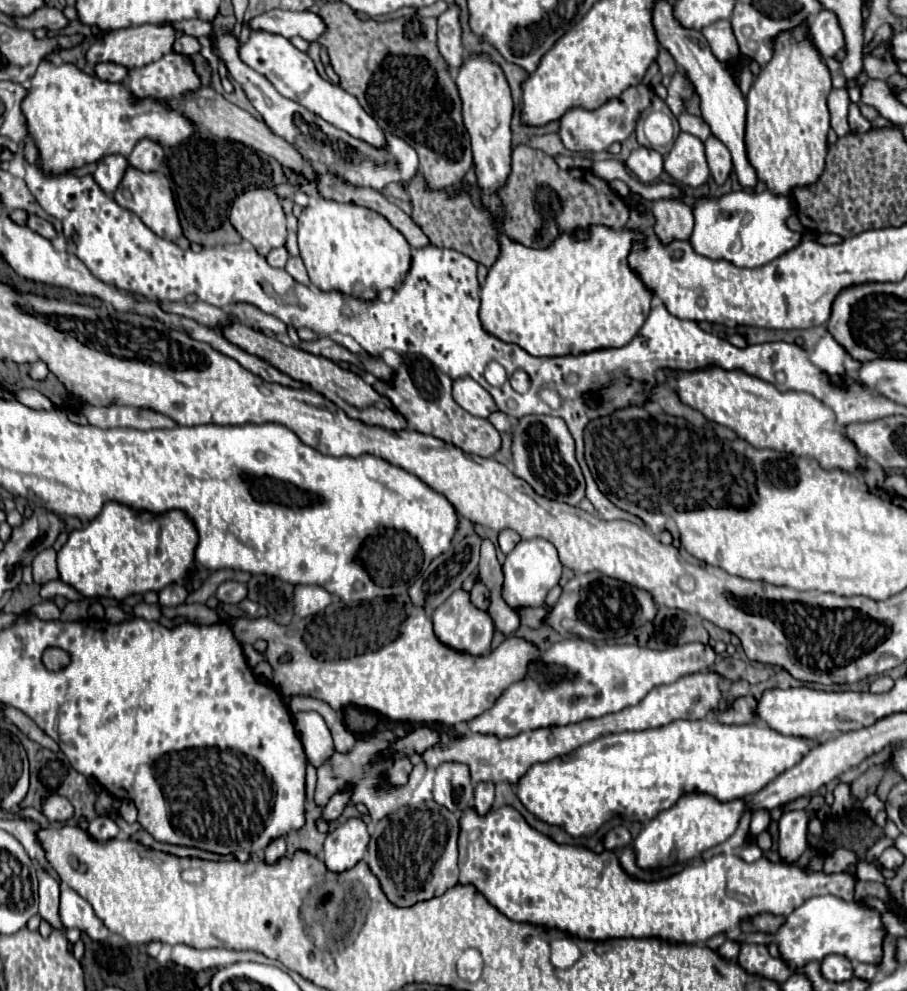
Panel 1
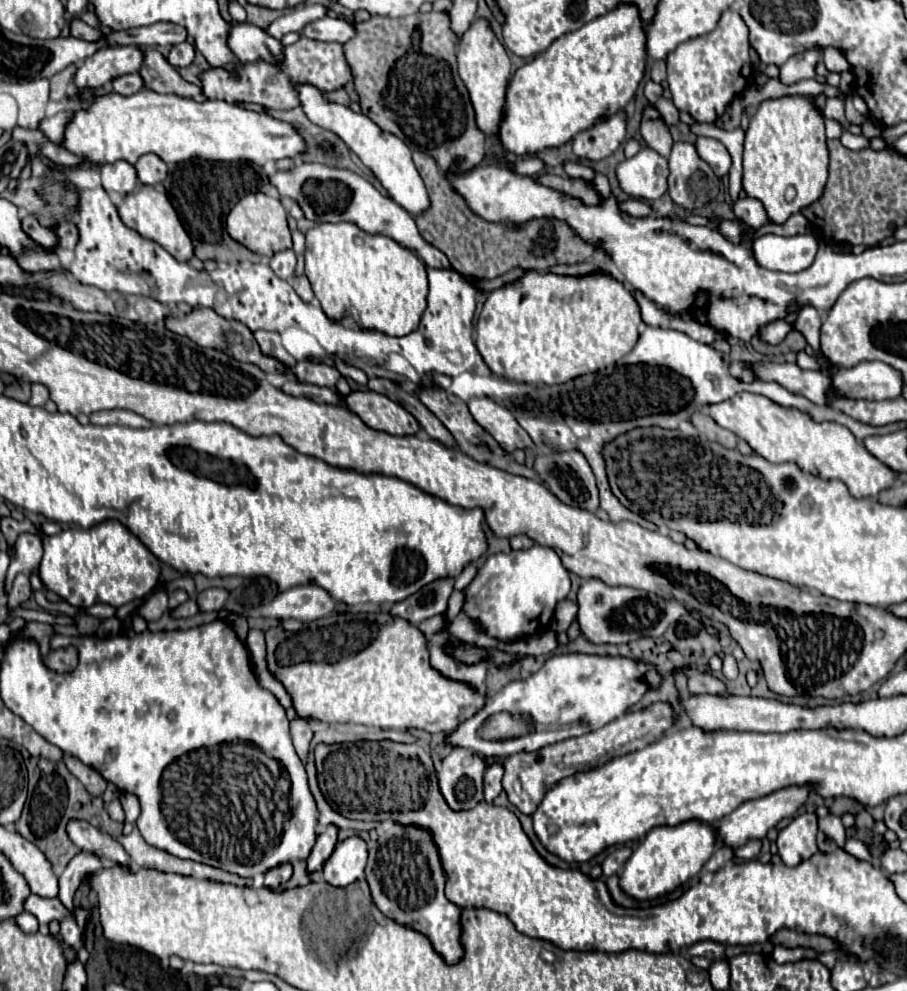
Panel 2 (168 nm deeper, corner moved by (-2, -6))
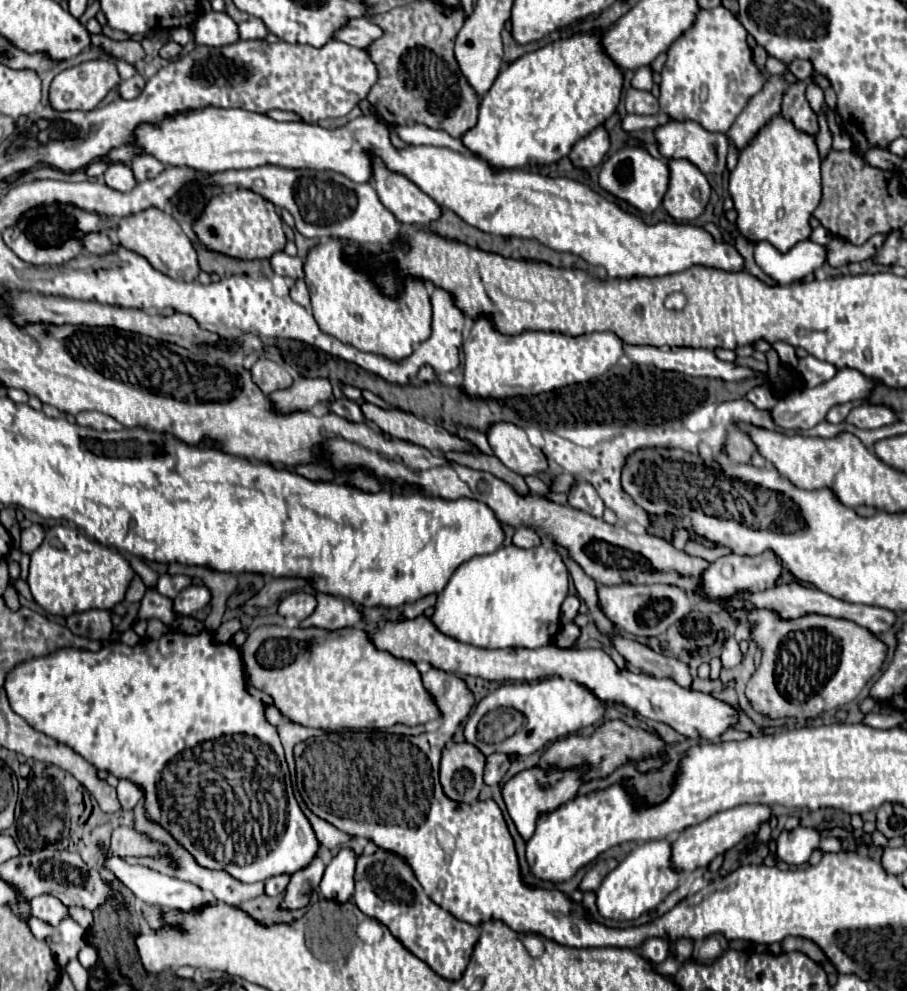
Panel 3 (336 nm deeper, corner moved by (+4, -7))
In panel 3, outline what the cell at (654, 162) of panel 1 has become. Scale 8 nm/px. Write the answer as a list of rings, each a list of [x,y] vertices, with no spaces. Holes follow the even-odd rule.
[[[624,146],[604,162],[600,172],[600,186],[612,196],[636,206],[640,212],[652,212],[662,204],[662,196],[668,188],[668,176],[668,164],[664,160],[650,156],[644,148]]]

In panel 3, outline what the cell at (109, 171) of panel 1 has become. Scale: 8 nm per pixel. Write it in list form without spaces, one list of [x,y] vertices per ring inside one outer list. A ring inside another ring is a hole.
[[[112,162],[104,174],[104,182],[118,190],[118,192],[130,192],[130,188],[134,188],[136,184],[136,178],[130,170],[128,164],[122,164],[122,162]]]

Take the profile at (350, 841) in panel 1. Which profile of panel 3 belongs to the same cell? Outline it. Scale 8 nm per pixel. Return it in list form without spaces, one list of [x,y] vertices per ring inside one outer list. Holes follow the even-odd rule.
[[[342,848],[326,866],[326,872],[320,882],[320,892],[326,898],[338,902],[350,900],[354,894],[354,866],[356,866],[354,850]]]

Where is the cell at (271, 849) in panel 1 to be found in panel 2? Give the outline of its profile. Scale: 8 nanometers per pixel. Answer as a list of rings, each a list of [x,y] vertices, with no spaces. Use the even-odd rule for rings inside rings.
[[[290,863],[278,865],[278,867],[274,867],[274,869],[270,869],[270,871],[266,873],[266,887],[276,889],[276,887],[280,887],[282,883],[286,883],[290,877],[292,877],[292,865],[290,865]]]

